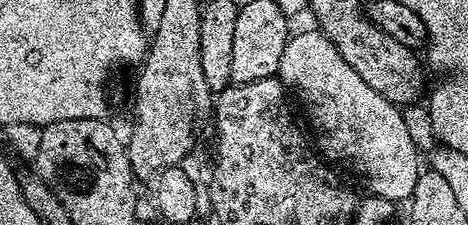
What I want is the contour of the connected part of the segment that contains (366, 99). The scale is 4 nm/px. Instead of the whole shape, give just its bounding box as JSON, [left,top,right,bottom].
[276,27,420,203]

